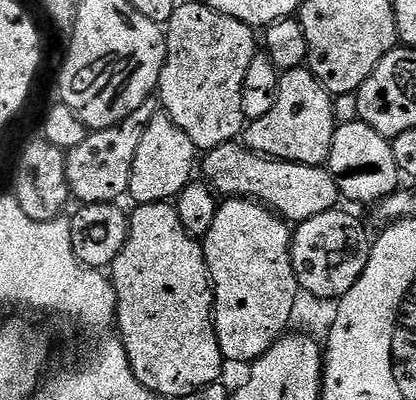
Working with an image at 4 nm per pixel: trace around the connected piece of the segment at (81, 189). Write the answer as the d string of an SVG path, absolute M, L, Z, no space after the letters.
M146 99L118 127L107 127L104 131L91 131L85 137L85 141L77 145L77 149L66 152L65 177L71 195L79 198L80 204L118 204L119 198L128 194L129 181L133 173L133 157L137 157L137 145L141 145L141 133L145 133L149 121L153 121L155 114L157 114L156 100Z

